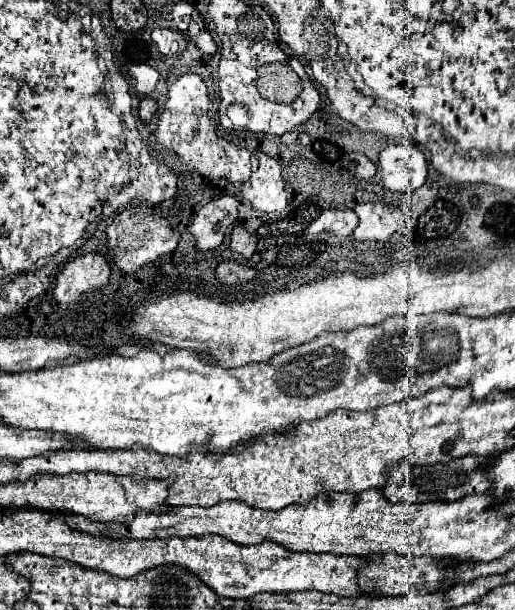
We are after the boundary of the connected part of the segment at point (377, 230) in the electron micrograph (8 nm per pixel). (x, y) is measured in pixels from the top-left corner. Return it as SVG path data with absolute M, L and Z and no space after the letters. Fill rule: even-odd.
M361 203L355 207L355 215L359 217L359 225L351 235L355 241L383 243L407 225L406 213L383 203Z

